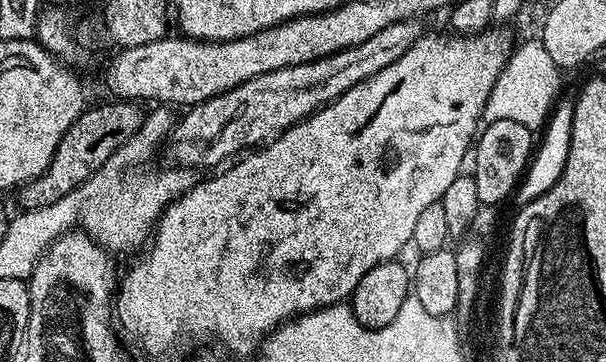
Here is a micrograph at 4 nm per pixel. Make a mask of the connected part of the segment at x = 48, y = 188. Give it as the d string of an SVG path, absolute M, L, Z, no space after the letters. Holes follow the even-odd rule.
M115 99L114 104L102 104L99 108L94 106L87 107L86 111L68 126L64 138L60 138L60 146L44 174L32 182L21 185L17 193L18 200L22 203L23 209L39 208L40 206L52 206L52 202L60 202L64 194L72 194L85 180L104 166L124 142L130 138L142 125L144 119L144 108L141 103L131 102L128 100ZM22 192L22 193L21 193Z

